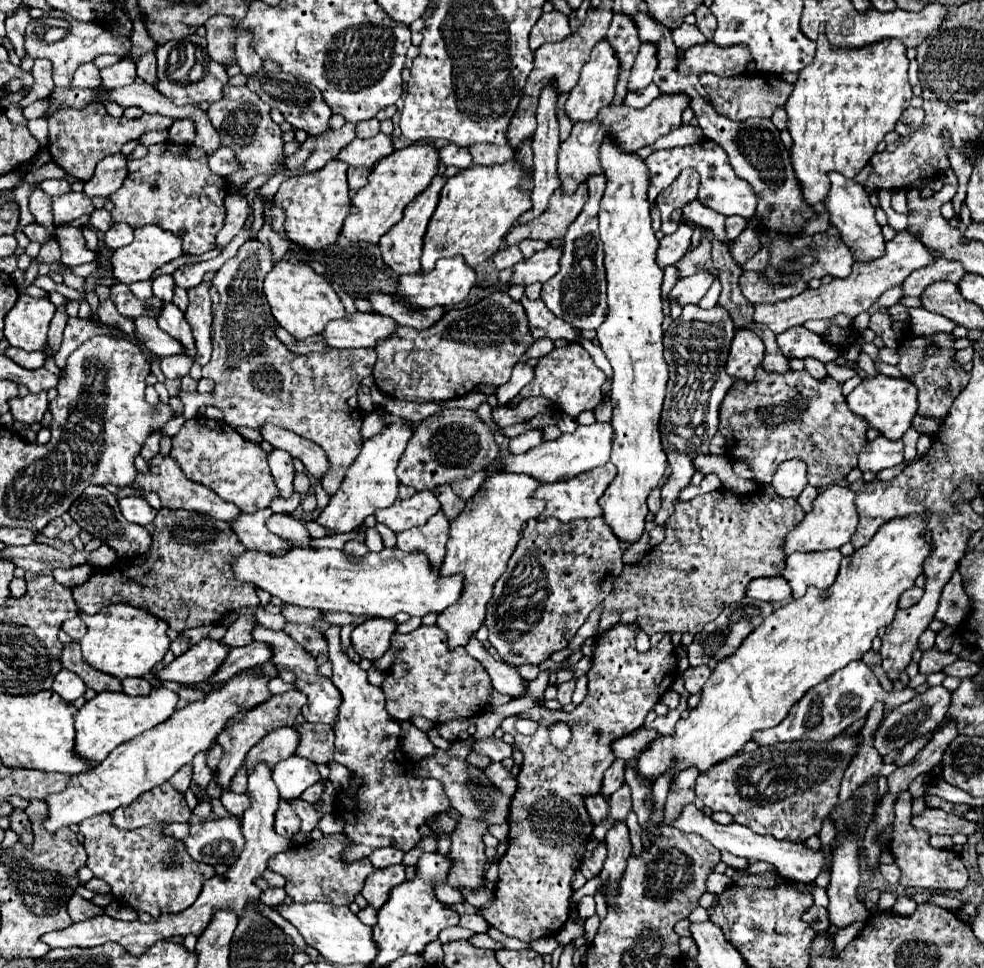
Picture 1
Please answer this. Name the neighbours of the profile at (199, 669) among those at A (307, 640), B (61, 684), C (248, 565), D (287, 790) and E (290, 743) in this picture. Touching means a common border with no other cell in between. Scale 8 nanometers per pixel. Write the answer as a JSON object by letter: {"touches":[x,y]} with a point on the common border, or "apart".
{"A":"apart","B":"apart","C":"apart","D":"apart","E":"apart"}

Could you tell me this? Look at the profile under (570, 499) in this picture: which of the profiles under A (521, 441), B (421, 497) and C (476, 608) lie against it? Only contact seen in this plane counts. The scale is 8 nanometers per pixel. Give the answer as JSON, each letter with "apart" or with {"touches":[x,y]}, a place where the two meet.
{"A":"apart","B":"apart","C":{"touches":[540,499]}}

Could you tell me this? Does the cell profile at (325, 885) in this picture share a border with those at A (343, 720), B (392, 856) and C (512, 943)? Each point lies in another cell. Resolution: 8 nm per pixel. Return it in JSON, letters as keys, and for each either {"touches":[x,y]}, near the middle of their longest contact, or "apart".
{"A":{"touches":[346,847]},"B":{"touches":[371,863]},"C":"apart"}

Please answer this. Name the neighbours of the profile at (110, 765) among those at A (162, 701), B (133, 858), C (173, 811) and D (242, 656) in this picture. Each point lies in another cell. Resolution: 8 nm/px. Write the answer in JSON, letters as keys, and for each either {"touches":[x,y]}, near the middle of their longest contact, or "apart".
{"A":{"touches":[132,738]},"B":{"touches":[94,815]},"C":{"touches":[138,796]},"D":{"touches":[236,675]}}

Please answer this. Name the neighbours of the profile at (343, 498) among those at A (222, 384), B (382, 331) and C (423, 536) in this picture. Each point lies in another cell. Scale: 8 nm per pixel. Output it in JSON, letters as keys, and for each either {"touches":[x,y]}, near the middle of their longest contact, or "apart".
{"A":{"touches":[347,469]},"B":"apart","C":"apart"}

